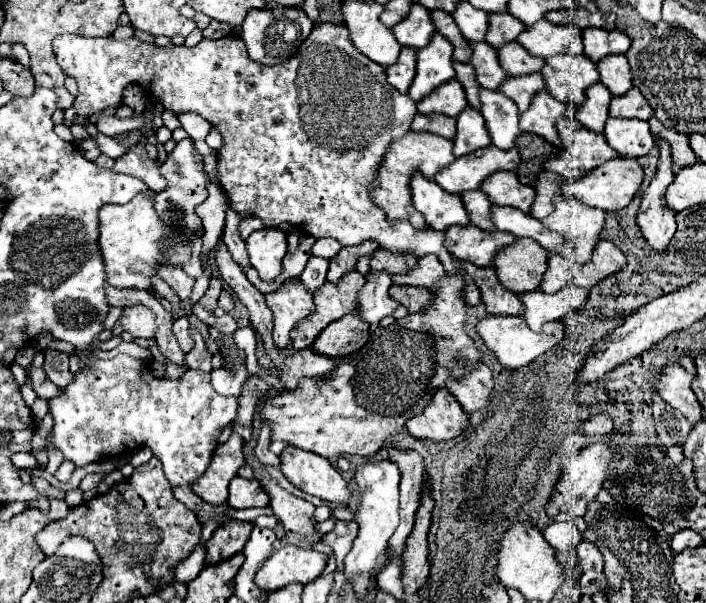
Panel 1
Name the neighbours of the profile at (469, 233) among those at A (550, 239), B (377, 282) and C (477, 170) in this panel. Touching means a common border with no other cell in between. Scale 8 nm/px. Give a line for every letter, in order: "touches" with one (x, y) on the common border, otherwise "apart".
A: touches (508, 232)
B: apart
C: apart

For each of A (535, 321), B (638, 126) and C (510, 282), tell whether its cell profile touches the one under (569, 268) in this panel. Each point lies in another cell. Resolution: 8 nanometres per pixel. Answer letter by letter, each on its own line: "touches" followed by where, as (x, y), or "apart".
A: touches (563, 288)
B: apart
C: touches (544, 273)

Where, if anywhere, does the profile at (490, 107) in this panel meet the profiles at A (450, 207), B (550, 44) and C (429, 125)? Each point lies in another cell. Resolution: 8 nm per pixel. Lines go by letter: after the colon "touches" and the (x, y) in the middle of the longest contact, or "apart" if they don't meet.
A: apart
B: apart
C: apart

